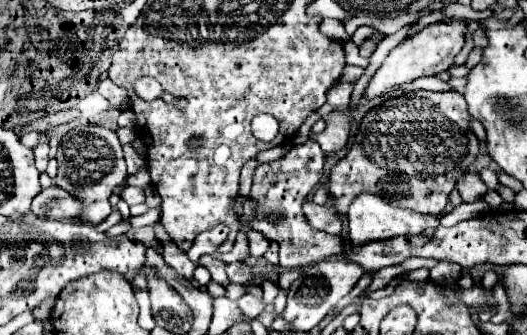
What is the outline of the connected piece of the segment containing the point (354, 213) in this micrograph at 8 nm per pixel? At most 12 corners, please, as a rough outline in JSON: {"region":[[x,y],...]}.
{"region":[[373,193],[349,205],[355,247],[437,229],[439,219]]}

